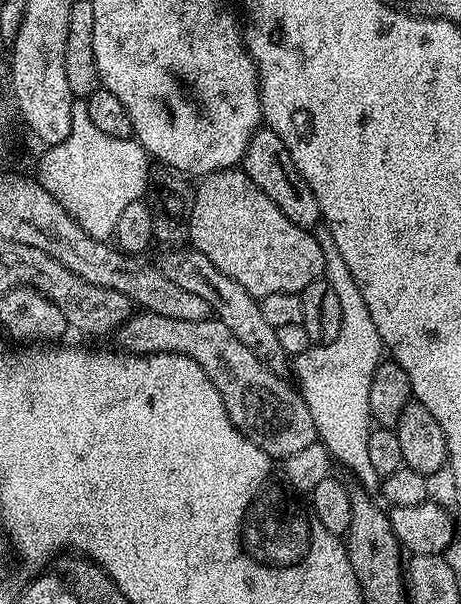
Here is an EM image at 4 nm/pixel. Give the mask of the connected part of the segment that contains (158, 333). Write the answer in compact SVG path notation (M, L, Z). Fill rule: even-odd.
M139 311L121 324L121 328L116 330L116 337L118 343L122 345L120 348L129 355L182 353L185 357L199 363L199 367L202 367L204 374L211 379L211 383L214 383L215 389L219 391L233 425L272 460L284 461L291 454L303 451L305 445L312 445L318 440L311 411L300 392L290 382L288 384L286 378L271 372L218 319L214 317L207 320L167 319L160 317L158 313Z

